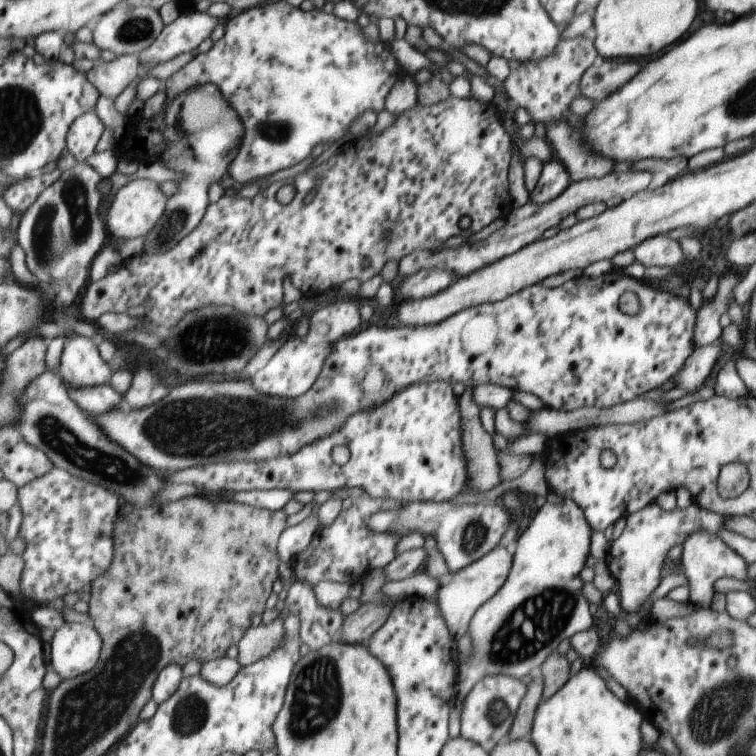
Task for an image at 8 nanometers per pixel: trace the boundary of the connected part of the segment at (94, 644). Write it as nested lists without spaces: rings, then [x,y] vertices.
[[[66,622],[51,639],[52,667],[64,681],[88,674],[102,660],[105,640],[95,625]]]

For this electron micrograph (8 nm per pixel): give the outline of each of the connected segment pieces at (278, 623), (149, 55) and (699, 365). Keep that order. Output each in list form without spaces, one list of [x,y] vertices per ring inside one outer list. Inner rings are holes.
[[[277,618],[270,624],[254,626],[239,644],[238,659],[243,666],[256,664],[262,658],[270,656],[282,644],[284,636],[286,636],[286,630],[284,630],[282,618]]]
[[[205,12],[188,13],[174,24],[167,25],[165,31],[148,50],[139,54],[140,63],[156,68],[158,64],[172,62],[184,52],[196,54],[200,44],[211,38],[220,24],[220,17]]]
[[[715,344],[693,350],[693,354],[689,356],[688,362],[682,367],[682,372],[678,372],[678,376],[674,378],[676,387],[684,388],[688,393],[699,389],[710,376],[721,353],[722,349]]]

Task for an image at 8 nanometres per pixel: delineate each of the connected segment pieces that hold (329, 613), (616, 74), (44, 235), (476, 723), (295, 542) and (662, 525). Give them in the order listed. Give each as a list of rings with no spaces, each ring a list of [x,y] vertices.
[[[294,581],[290,586],[286,587],[288,595],[284,600],[284,604],[289,608],[290,614],[300,618],[301,627],[299,636],[301,642],[309,646],[310,649],[318,650],[324,648],[326,644],[330,644],[336,638],[336,634],[338,634],[345,616],[342,615],[340,610],[330,610],[330,608],[322,606],[316,600],[316,596],[314,596],[313,587],[308,582]]]
[[[604,59],[598,66],[590,66],[580,80],[581,94],[598,102],[614,90],[618,90],[626,80],[630,80],[640,70],[638,61],[621,61]]]
[[[80,161],[38,198],[38,202],[24,214],[18,228],[19,243],[27,255],[27,266],[30,264],[28,270],[32,270],[44,284],[54,286],[58,294],[56,302],[66,308],[72,308],[88,286],[92,264],[110,238],[107,224],[98,211],[104,200],[104,180],[106,177],[93,165]]]
[[[506,674],[484,676],[477,686],[464,698],[461,712],[460,736],[492,750],[510,732],[518,708],[526,695],[526,684]]]
[[[311,513],[307,518],[295,526],[286,528],[278,539],[278,556],[282,562],[293,563],[298,552],[308,548],[310,542],[316,539],[321,529],[316,513]]]
[[[656,502],[648,504],[640,512],[630,514],[630,522],[618,539],[613,542],[613,549],[609,556],[609,571],[617,580],[617,593],[619,595],[620,607],[628,614],[638,613],[642,610],[642,604],[648,600],[648,596],[654,592],[654,588],[660,582],[660,572],[666,560],[666,554],[672,546],[682,545],[686,538],[692,534],[709,533],[717,535],[720,530],[726,529],[724,520],[726,517],[715,512],[708,512],[709,509],[701,505],[691,504],[688,508],[664,512]]]

